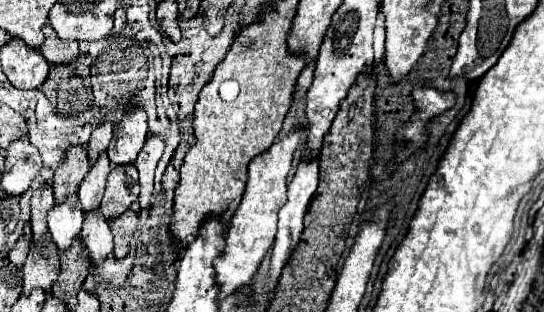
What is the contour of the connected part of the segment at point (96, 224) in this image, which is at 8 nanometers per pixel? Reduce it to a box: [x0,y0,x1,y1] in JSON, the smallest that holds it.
[81,212,113,268]

